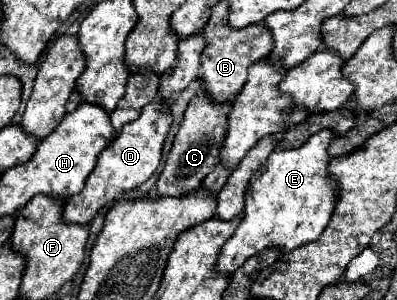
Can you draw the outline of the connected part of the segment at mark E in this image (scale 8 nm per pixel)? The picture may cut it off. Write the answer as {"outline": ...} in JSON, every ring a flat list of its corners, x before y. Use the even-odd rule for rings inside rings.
{"outline":[[319,131,299,149,281,149,269,155,259,177,253,179,245,191,243,217,217,257,217,275,229,277,251,255,259,255,263,249,281,249,281,253,291,253,293,249,321,237,331,219,337,199,335,195,339,193,335,189,337,185,331,183,327,175,327,147,331,139,331,131]]}

